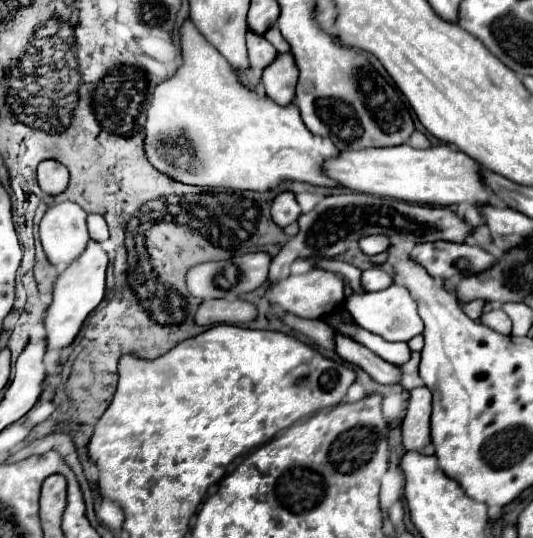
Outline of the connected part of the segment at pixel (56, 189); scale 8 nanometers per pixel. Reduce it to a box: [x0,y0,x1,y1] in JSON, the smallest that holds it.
[38,160,68,194]

